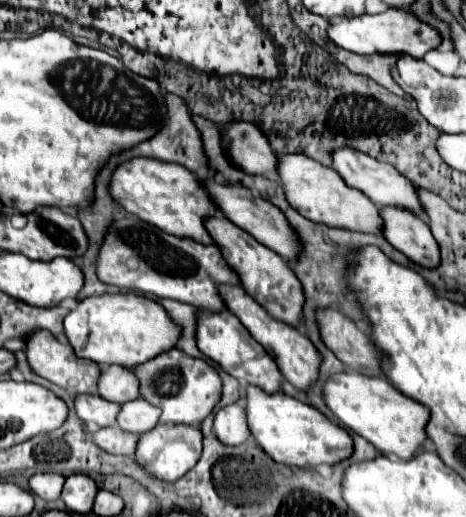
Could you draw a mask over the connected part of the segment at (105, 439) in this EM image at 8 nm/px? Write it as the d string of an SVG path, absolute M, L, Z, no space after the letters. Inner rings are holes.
M118 426L110 428L100 428L96 434L92 434L92 440L106 452L110 454L124 454L124 456L134 456L136 444L140 440L138 434L124 432Z

